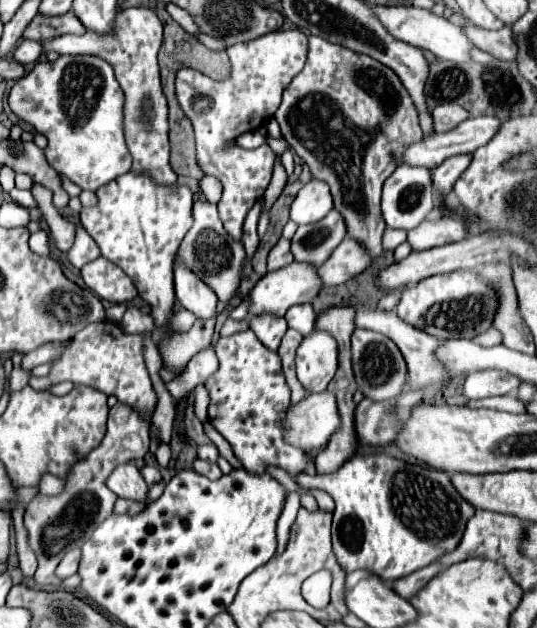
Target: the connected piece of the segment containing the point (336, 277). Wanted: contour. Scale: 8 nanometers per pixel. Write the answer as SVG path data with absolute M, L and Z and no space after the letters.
M345 237L343 243L331 253L331 257L317 269L323 285L341 285L361 271L365 271L371 265L369 251L363 249L363 245L351 237Z

